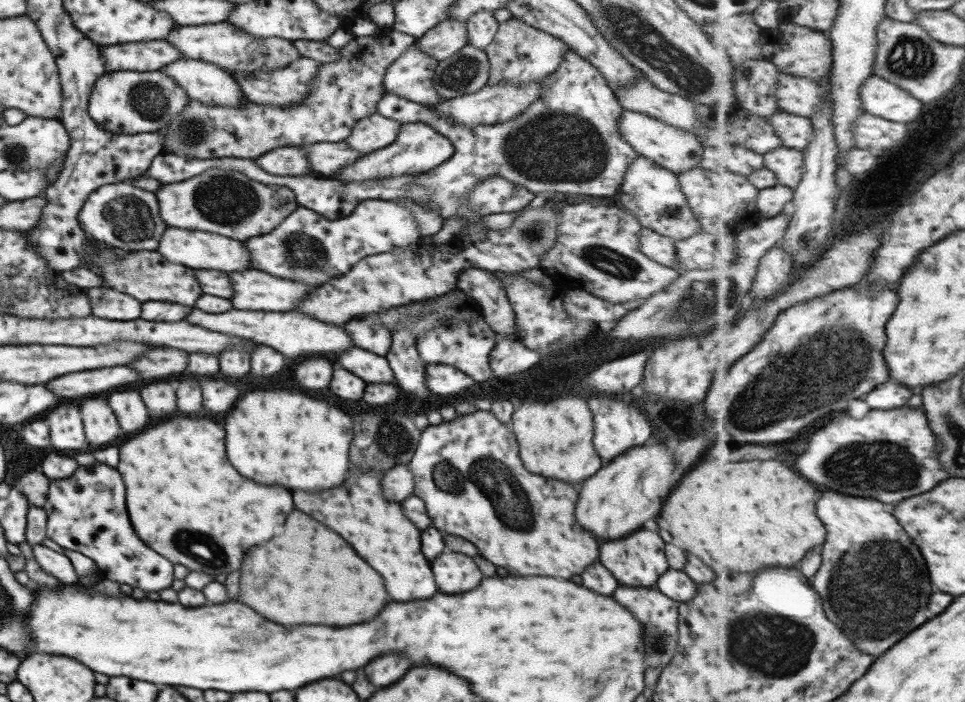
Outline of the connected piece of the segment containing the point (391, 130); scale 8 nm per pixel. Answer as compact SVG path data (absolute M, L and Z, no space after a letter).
M373 113L360 118L344 141L351 150L364 155L390 145L400 126L396 120Z

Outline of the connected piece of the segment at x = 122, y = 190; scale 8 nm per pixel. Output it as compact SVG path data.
M124 182L105 184L91 192L77 214L77 222L84 233L89 232L89 239L105 242L121 250L155 250L165 230L165 224L157 216L154 193Z

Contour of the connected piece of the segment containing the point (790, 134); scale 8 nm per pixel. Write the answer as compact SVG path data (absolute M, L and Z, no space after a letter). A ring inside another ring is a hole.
M779 111L767 119L782 138L785 147L804 151L814 137L814 126L811 118Z

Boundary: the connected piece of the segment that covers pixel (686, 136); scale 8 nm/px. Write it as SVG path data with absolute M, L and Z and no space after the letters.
M622 109L617 120L618 133L621 138L626 141L637 155L648 158L651 162L661 166L661 168L678 175L685 172L685 170L697 167L700 163L703 146L693 132L676 126L669 126L663 121L627 109Z

